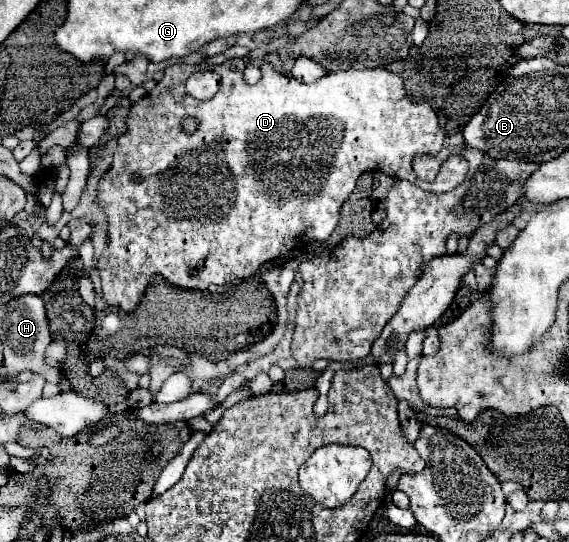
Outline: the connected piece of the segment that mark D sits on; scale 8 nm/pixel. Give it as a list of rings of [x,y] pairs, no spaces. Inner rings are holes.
[[[230,58],[218,66],[206,66],[206,64],[172,64],[164,70],[164,78],[154,86],[152,92],[148,92],[142,100],[138,100],[136,104],[130,106],[130,114],[128,114],[128,130],[124,136],[118,138],[118,150],[114,154],[114,162],[112,168],[106,172],[104,180],[100,182],[98,188],[98,202],[100,206],[106,210],[108,216],[108,230],[110,230],[110,252],[102,254],[96,260],[96,266],[100,270],[100,278],[102,278],[102,294],[106,298],[106,302],[110,306],[120,306],[122,310],[132,312],[140,298],[146,292],[148,280],[152,276],[162,276],[164,280],[168,280],[174,286],[180,288],[190,288],[190,290],[204,290],[210,284],[226,284],[232,280],[240,280],[240,278],[250,278],[252,274],[258,272],[258,268],[272,260],[286,256],[290,250],[293,251],[298,246],[304,246],[304,242],[310,240],[326,240],[332,230],[338,224],[340,218],[340,208],[344,204],[344,200],[352,194],[354,186],[356,186],[356,176],[360,176],[366,170],[380,170],[388,176],[394,176],[398,180],[408,180],[416,186],[420,186],[422,190],[430,190],[430,192],[448,192],[458,188],[468,174],[468,162],[461,155],[457,154],[456,160],[446,160],[440,168],[440,172],[436,177],[436,184],[426,184],[422,180],[418,180],[412,172],[412,156],[416,152],[430,152],[436,154],[442,146],[444,146],[444,138],[446,132],[440,128],[438,124],[438,116],[432,110],[432,106],[428,106],[428,102],[414,102],[406,96],[404,90],[404,82],[398,74],[386,70],[386,68],[372,68],[372,70],[346,70],[346,72],[330,72],[324,78],[312,82],[312,84],[302,84],[298,80],[294,80],[292,76],[284,76],[280,72],[276,72],[270,64],[262,66],[262,78],[258,84],[248,86],[242,78],[246,64],[242,58]],[[198,70],[212,70],[222,78],[220,90],[214,96],[214,100],[208,102],[198,102],[192,96],[186,94],[184,84],[188,80],[190,74],[198,72]],[[194,116],[200,120],[200,128],[194,134],[184,134],[182,132],[182,120]]]

